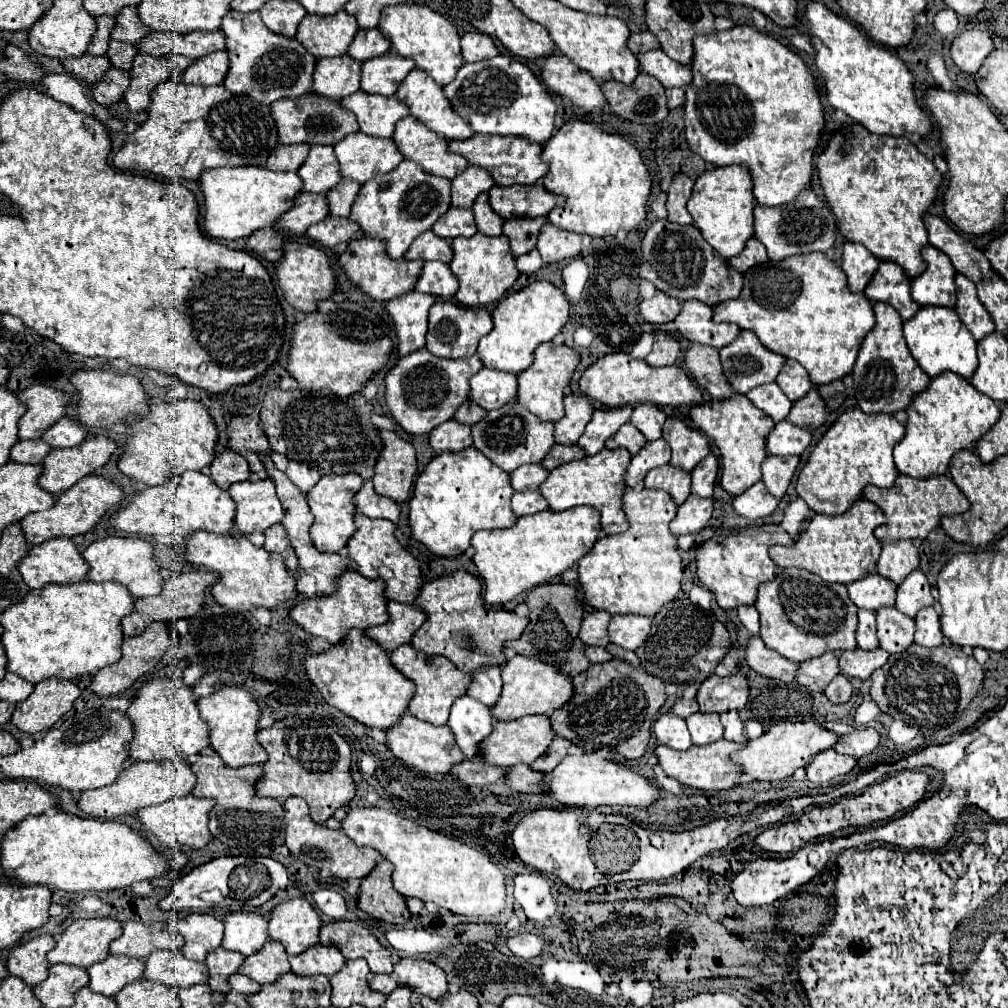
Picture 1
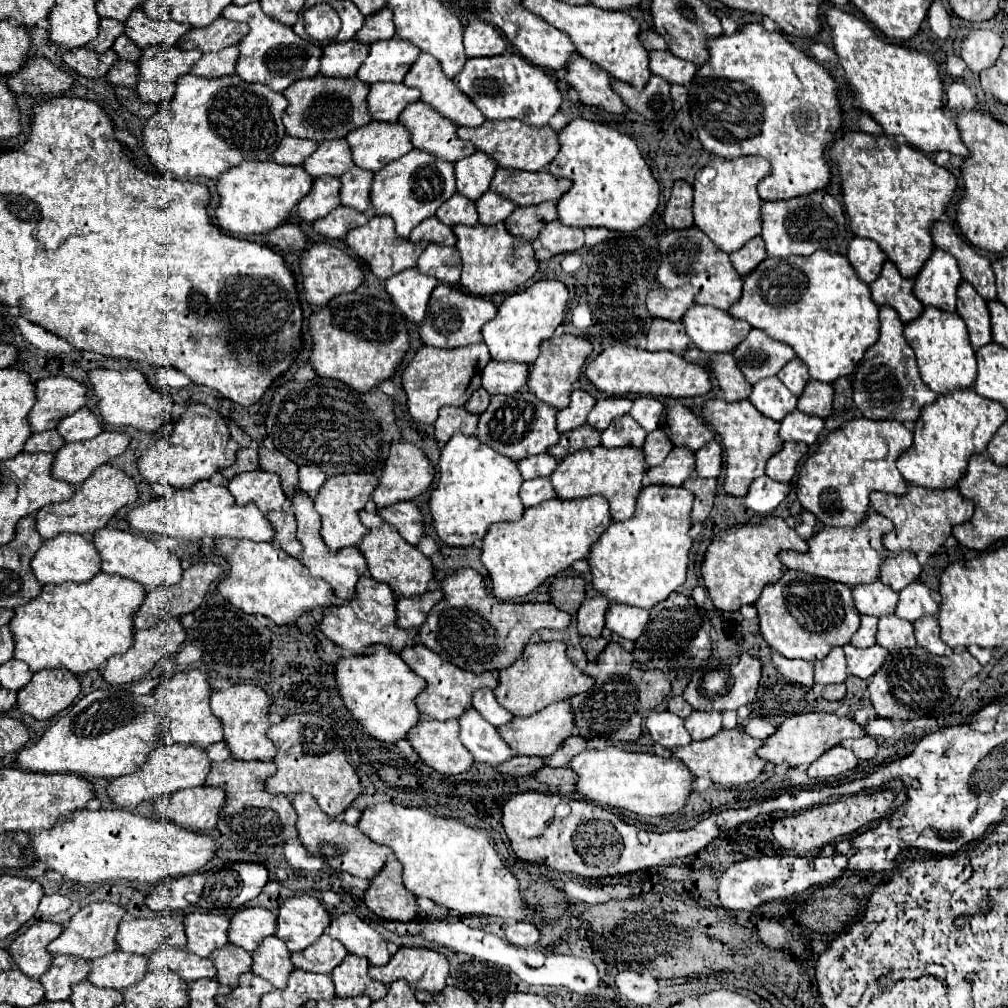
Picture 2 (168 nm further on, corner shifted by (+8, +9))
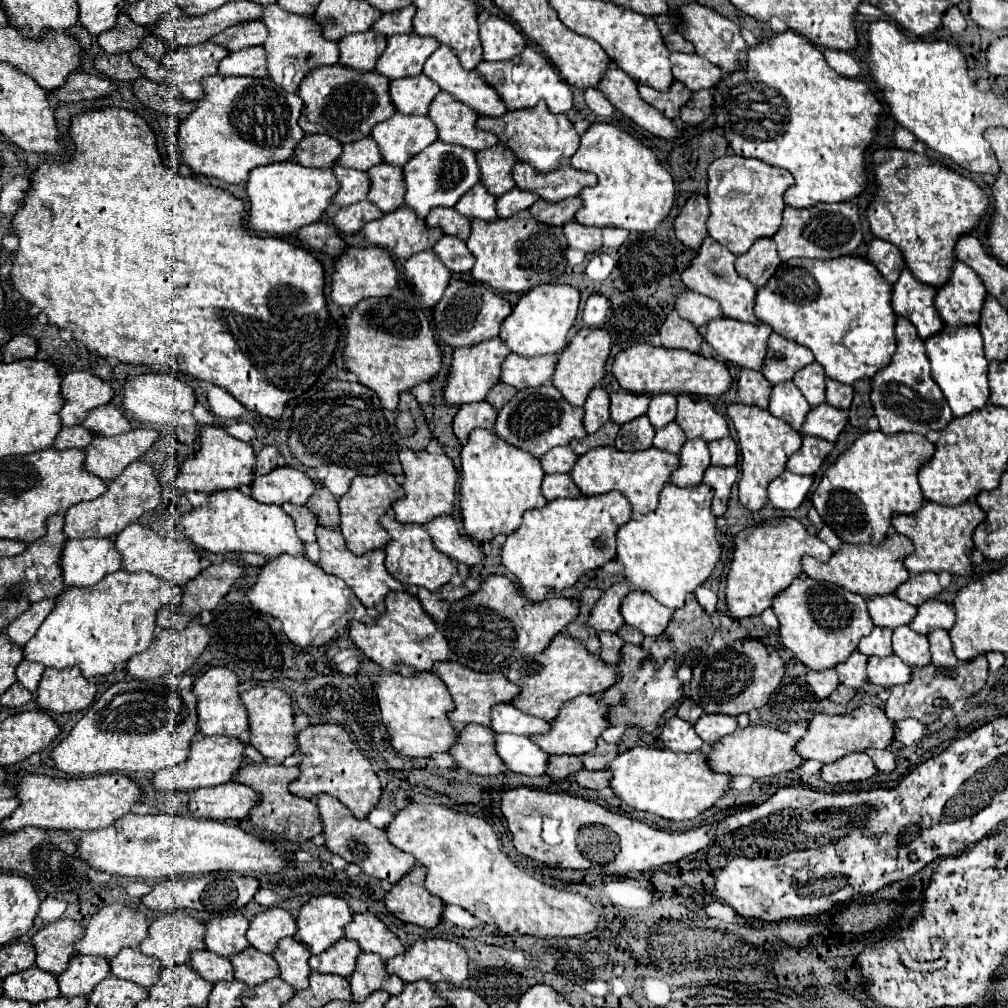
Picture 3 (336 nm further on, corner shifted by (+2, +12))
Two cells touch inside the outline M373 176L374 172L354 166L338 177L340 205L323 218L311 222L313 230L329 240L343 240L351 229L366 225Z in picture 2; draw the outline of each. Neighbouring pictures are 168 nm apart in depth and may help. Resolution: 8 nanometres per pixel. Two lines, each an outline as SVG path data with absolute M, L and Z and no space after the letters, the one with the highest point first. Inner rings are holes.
M354 166L343 173L343 176L338 177L340 181L340 205L368 213L369 193L373 176L374 172Z
M339 205L326 216L311 222L313 230L329 240L345 239L347 233L355 227L362 227L369 221L369 213L360 212L351 207Z

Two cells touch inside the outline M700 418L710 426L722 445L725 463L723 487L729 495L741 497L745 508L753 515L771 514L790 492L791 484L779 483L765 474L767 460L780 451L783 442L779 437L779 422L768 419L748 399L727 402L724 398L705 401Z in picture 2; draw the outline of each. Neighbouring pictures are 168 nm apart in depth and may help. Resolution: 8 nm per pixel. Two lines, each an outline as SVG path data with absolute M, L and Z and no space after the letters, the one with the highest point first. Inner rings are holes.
M713 398L705 401L701 408L700 418L710 426L722 445L725 463L725 482L723 487L729 495L743 497L749 485L765 474L767 460L780 451L783 442L779 437L779 422L768 419L751 404L748 399L727 402L724 398Z
M766 474L753 479L747 494L742 497L745 508L753 515L762 513L761 516L771 514L780 503L785 500L790 492L791 484L774 481Z

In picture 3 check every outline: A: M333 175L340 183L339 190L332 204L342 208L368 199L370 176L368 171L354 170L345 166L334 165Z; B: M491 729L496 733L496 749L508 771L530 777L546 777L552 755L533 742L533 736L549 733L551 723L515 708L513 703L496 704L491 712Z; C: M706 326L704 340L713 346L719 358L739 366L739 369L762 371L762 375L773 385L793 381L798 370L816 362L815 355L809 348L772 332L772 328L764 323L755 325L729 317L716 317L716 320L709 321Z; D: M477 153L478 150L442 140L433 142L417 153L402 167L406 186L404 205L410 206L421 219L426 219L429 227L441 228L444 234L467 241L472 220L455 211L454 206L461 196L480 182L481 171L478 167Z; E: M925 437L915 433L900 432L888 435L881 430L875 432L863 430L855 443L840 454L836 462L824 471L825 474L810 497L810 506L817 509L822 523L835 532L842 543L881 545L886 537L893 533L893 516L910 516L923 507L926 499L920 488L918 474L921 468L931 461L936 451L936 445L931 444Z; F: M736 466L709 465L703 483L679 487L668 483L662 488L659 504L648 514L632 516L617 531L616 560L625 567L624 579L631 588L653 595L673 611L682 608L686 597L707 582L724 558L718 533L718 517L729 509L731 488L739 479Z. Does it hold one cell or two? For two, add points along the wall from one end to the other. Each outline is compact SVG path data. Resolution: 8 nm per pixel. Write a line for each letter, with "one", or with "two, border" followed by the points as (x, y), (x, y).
A: one
B: two, border (496, 733), (507, 732), (526, 735), (531, 738)
C: two, border (772, 332), (768, 336), (765, 346), (765, 354), (761, 365), (762, 370)
D: two, border (453, 207), (436, 206), (426, 215), (426, 218)
E: one
F: two, border (703, 483), (706, 483), (713, 490), (711, 510), (714, 515), (718, 516)

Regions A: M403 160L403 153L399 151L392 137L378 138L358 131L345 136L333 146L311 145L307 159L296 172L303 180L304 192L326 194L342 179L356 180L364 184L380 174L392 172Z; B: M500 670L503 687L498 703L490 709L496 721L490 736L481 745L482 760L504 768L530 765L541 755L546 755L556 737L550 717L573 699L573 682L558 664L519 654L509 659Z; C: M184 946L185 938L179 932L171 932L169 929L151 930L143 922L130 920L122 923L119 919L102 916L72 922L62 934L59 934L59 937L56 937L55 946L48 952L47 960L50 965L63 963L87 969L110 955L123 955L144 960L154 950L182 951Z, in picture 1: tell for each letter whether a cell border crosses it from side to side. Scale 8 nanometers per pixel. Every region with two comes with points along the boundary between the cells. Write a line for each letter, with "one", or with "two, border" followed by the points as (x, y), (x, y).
A: two, border (333, 146), (332, 148), (338, 160), (340, 176), (342, 178)
B: two, border (550, 716), (546, 714), (529, 714), (518, 719), (496, 721)
C: two, border (124, 923), (120, 935), (108, 946), (110, 954)

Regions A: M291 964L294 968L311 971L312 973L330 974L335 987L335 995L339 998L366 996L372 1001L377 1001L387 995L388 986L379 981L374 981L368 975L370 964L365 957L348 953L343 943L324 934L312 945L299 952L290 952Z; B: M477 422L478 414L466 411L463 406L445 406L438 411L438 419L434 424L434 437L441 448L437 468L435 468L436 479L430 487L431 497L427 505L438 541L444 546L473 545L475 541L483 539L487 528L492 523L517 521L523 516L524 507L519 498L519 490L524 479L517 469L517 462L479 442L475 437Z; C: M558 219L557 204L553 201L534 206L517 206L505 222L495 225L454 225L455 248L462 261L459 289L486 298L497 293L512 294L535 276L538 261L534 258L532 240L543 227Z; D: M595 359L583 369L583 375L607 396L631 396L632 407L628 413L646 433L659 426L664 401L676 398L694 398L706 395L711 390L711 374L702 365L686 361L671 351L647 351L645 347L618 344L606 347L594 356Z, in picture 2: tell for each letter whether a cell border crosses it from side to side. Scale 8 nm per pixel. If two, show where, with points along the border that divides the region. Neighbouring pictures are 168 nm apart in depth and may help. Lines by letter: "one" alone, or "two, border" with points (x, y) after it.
A: two, border (348, 953), (339, 964), (330, 974)
B: two, border (474, 436), (455, 432), (440, 446)
C: two, border (505, 222), (504, 226), (511, 234), (531, 241)
D: two, border (633, 397), (636, 395), (649, 395), (663, 399)

